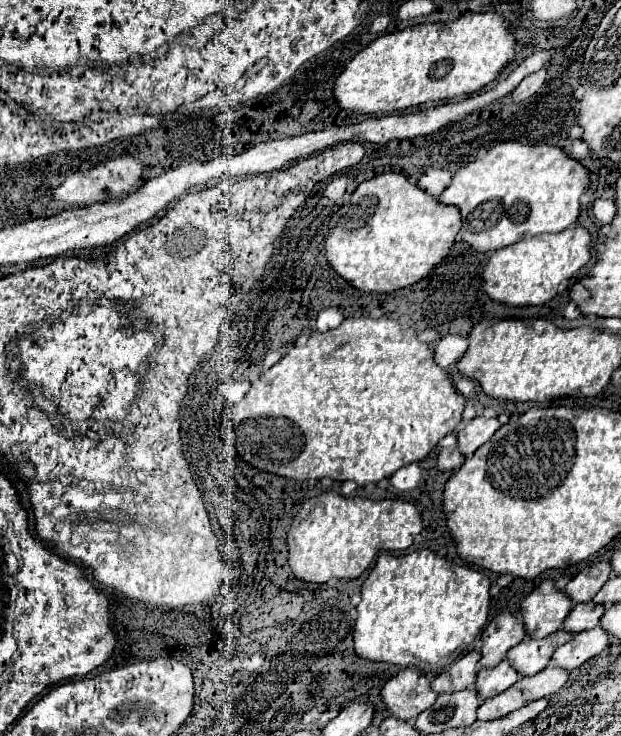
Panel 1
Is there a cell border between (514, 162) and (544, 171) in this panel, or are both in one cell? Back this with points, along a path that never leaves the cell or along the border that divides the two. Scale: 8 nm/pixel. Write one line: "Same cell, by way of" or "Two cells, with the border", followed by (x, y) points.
Same cell, by way of (527, 173)

